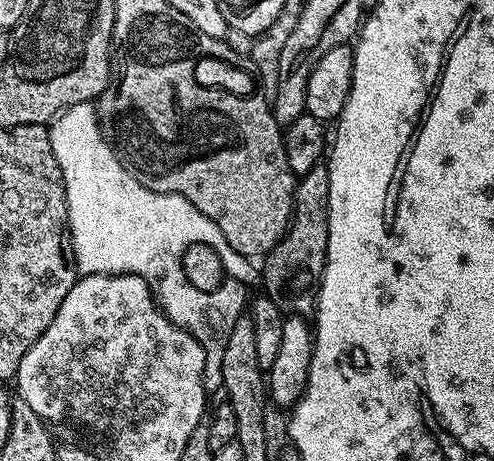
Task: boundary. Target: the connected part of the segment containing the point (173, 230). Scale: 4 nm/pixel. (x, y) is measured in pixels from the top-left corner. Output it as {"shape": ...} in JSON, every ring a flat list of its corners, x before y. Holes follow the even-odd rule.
{"shape":[[91,102,73,104,62,111,49,126,53,156,61,168,63,187,67,197,67,224,71,232,71,248,76,271,83,276,94,274,98,270,101,274,135,274,138,278,144,278,151,288,155,305,172,324,180,326,194,338,207,338,207,346,211,346,211,370,215,370,215,366,223,366,225,345,223,345,223,338,215,334,215,326,211,326,211,318,203,314,203,310,207,310,207,298,203,298,203,292,193,288,193,284,187,278,183,257,193,244,205,244,217,251,226,251,228,244,225,236,221,228,217,228,217,224,213,224,209,216,193,208,189,200,185,200,185,196,153,192,145,188,145,184,138,182,127,171,116,147,105,136,98,134,90,106],[95,246,104,246,103,263,100,266,95,266]]}

